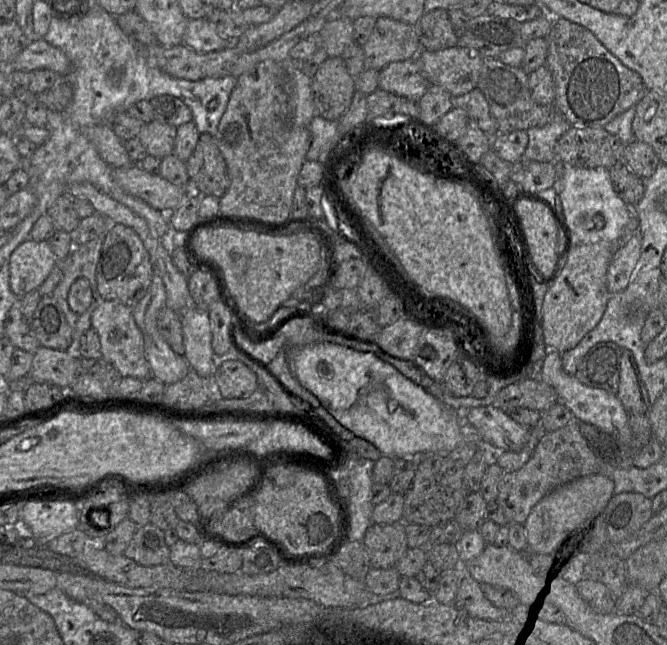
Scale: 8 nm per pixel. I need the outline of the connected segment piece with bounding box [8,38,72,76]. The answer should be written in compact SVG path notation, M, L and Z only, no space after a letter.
M44 38L32 39L8 66L27 72L49 69L60 76L69 74L72 69L72 63L67 55Z

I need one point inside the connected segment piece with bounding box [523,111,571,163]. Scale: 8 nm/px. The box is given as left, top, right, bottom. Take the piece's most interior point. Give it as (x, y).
(541, 141)

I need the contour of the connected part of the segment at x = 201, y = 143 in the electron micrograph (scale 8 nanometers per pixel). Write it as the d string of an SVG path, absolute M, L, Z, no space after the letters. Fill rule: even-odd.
M200 133L196 147L185 163L189 189L194 193L221 198L227 192L230 177L213 135Z

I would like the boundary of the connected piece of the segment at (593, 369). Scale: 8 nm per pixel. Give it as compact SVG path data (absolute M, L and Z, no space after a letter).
M601 342L581 359L574 376L584 385L616 395L619 387L622 348Z

